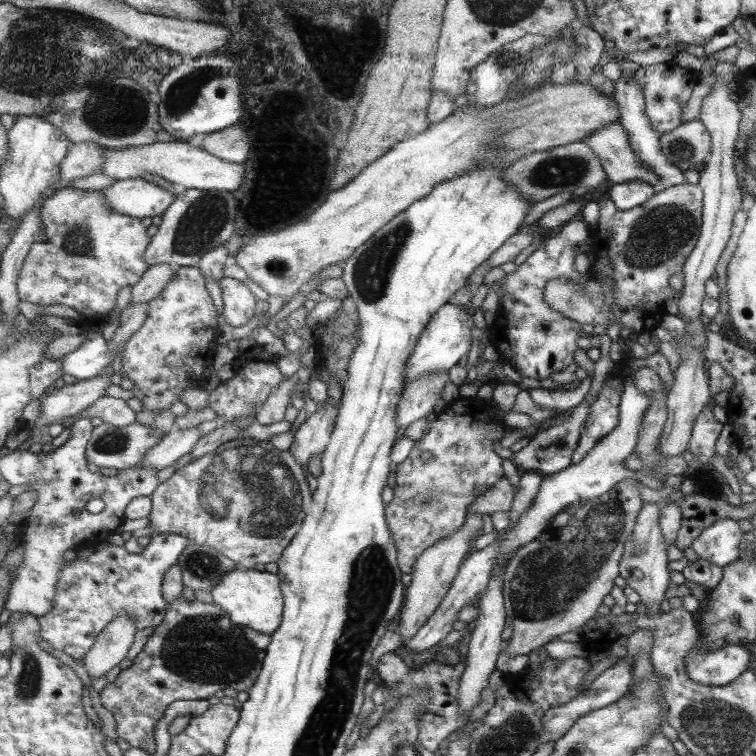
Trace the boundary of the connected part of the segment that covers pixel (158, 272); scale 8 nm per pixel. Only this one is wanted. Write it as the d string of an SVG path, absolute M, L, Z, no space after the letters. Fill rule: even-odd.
M154 264L148 271L142 275L141 282L132 285L132 297L130 298L130 303L127 306L132 306L132 304L142 304L142 302L150 302L153 298L156 298L160 291L164 290L166 283L170 281L174 271L178 269L177 266L171 264Z

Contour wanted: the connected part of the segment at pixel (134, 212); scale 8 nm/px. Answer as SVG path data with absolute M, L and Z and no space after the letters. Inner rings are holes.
M130 178L114 182L100 190L110 202L114 212L125 213L140 219L163 215L174 204L178 189L162 189L158 184L142 178Z

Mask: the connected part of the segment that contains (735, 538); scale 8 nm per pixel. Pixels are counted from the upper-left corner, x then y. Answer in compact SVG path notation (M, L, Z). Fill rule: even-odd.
M724 519L724 522L716 521L704 529L691 545L698 559L710 561L722 569L738 560L738 544L744 536L738 524L734 519Z

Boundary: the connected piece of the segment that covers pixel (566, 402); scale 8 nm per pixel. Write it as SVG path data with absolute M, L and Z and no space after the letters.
M589 365L588 377L580 381L580 385L575 389L546 389L543 387L538 387L529 389L528 393L538 408L542 406L542 408L548 408L548 410L568 412L584 401L586 394L590 390L592 377L592 369Z

